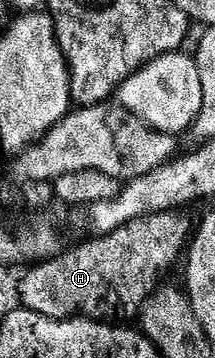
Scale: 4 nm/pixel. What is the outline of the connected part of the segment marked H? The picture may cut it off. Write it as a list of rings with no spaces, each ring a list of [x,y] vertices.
[[[172,210],[135,218],[134,221],[127,222],[113,233],[94,235],[82,244],[75,245],[74,248],[66,247],[49,260],[40,261],[36,266],[28,269],[30,272],[25,277],[23,275],[20,277],[18,288],[21,307],[35,314],[43,314],[52,320],[88,318],[102,322],[136,321],[140,317],[141,309],[162,283],[161,275],[180,256],[182,259],[194,235],[195,224],[180,215],[183,215],[180,211]]]

